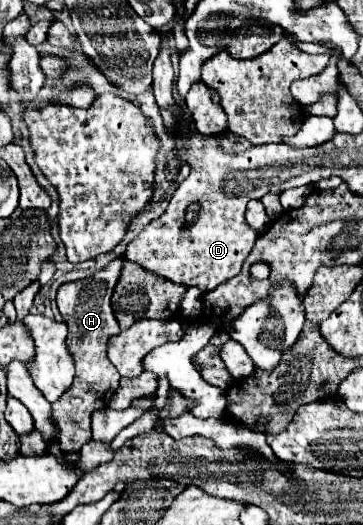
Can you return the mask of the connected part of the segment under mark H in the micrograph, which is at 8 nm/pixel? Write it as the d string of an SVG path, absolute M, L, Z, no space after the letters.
M119 256L111 260L105 268L95 272L93 276L75 282L65 282L57 290L57 306L63 320L69 326L67 346L75 356L75 368L77 368L71 388L53 404L53 420L61 428L59 444L63 452L79 452L81 446L91 440L91 412L107 408L111 394L119 386L121 376L117 368L107 360L105 344L109 336L119 334L119 322L115 320L111 308L111 292L119 282L123 260L125 258Z

